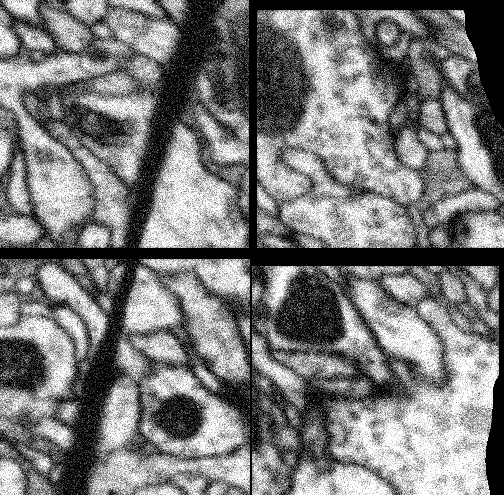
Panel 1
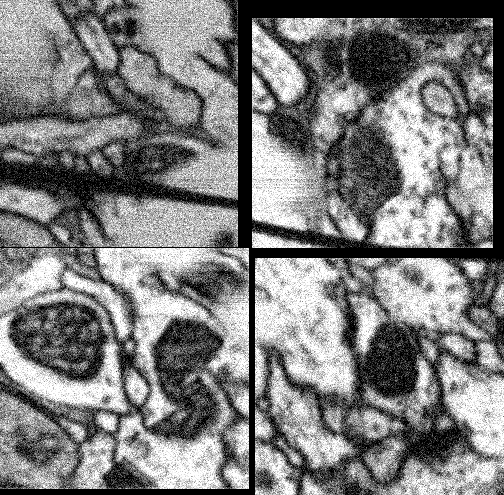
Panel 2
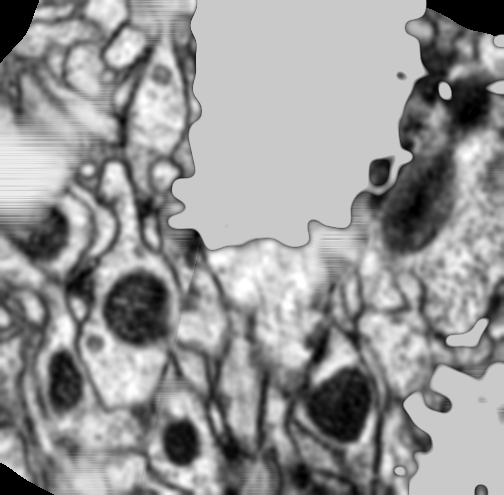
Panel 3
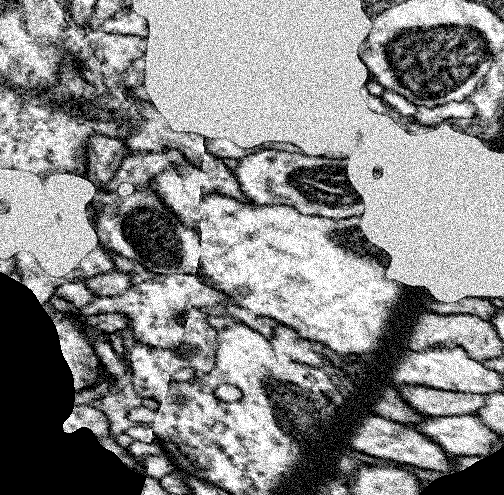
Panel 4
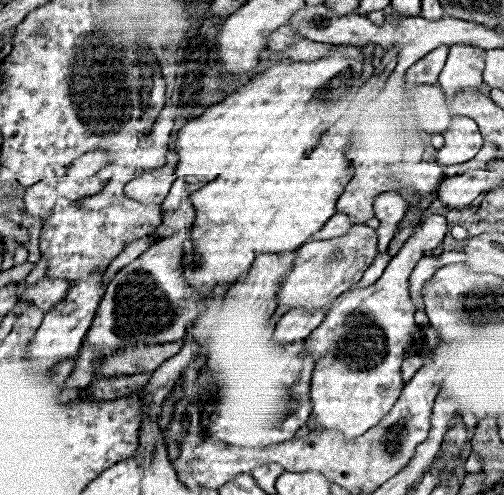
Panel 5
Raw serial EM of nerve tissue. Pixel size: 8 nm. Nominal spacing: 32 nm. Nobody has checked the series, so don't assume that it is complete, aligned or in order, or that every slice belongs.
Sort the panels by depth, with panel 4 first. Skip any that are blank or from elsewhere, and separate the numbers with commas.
4, 2, 3, 1, 5

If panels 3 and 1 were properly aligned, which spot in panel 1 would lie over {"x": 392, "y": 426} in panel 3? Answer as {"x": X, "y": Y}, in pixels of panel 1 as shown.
{"x": 371, "y": 306}

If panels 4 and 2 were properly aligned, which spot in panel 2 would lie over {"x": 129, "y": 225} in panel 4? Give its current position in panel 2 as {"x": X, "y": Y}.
{"x": 406, "y": 384}

